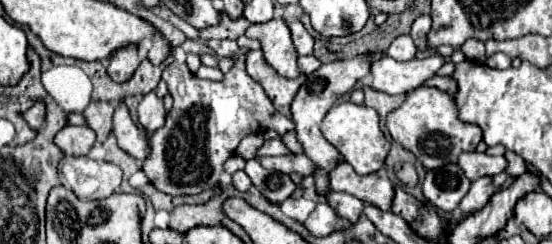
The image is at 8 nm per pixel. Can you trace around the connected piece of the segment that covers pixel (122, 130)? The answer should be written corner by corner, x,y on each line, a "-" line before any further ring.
120,102
120,106
114,110
112,132
118,138
118,146
126,150
130,156
134,156
136,160
144,160
148,156
148,138
132,122
124,102

